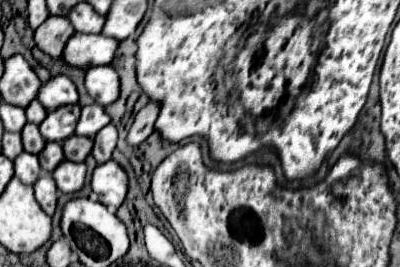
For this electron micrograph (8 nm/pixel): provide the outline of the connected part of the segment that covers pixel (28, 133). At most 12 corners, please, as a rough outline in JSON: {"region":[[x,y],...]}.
{"region":[[33,123],[21,131],[23,149],[37,155],[45,145]]}

